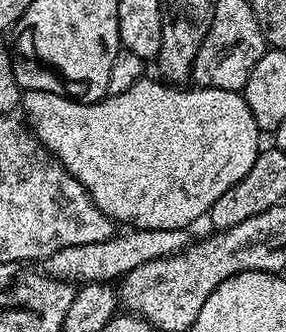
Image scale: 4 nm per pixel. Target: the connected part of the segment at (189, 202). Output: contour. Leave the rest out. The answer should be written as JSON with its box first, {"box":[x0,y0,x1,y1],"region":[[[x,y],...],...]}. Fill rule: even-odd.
{"box":[22,77,262,230],"region":[[[142,77],[138,80],[138,84],[134,84],[134,88],[126,88],[126,92],[121,94],[108,94],[98,102],[76,102],[73,98],[67,98],[64,94],[55,94],[52,90],[30,90],[22,98],[22,111],[24,110],[25,114],[23,117],[37,140],[48,149],[49,154],[57,162],[64,165],[66,172],[70,172],[74,180],[78,180],[78,184],[82,184],[82,188],[86,188],[96,207],[111,218],[113,223],[125,222],[125,227],[138,230],[183,230],[191,227],[191,222],[198,221],[200,217],[203,219],[218,198],[250,171],[262,149],[260,143],[262,131],[258,128],[243,93],[213,86],[196,86],[191,88],[192,90],[184,90],[188,88],[153,78]]]}

